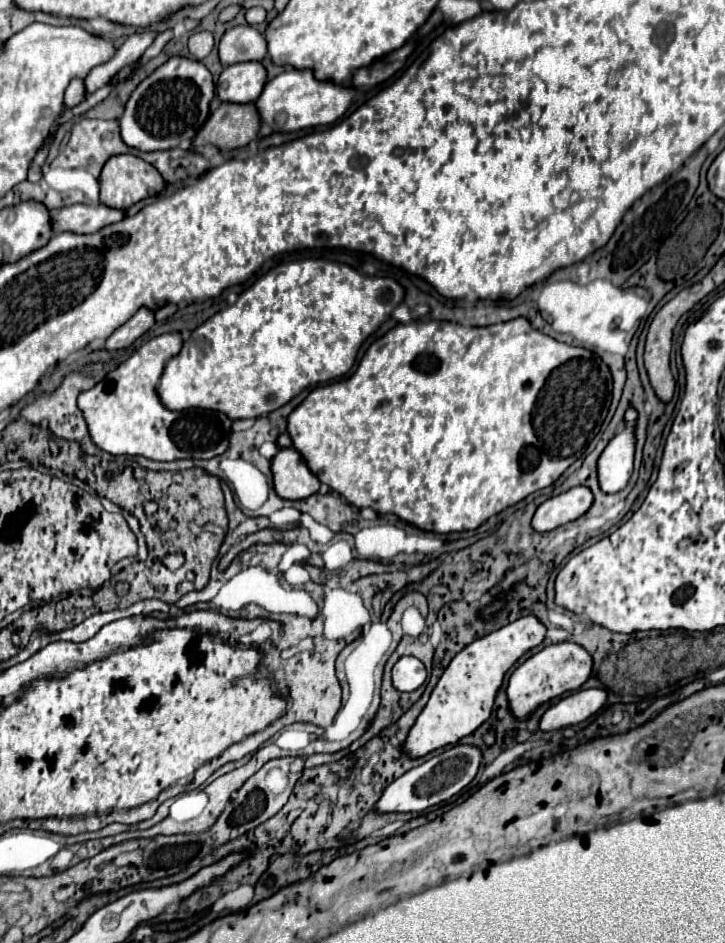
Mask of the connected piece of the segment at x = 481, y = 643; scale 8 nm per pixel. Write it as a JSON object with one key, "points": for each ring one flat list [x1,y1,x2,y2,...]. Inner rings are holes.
{"points":[[529,615,473,641,463,651,459,651,443,671,425,709,411,727,403,743,403,753,409,759,419,759,435,749,455,745,459,739,471,735,483,721,489,719,495,693,499,691,507,669,523,653,537,647,543,641,543,637,545,627,539,623,537,617]]}

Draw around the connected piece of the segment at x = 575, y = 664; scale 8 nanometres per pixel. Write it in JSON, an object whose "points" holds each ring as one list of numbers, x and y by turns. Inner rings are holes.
{"points":[[555,643,541,649,511,673,507,683,509,711,517,721,529,719,543,703,549,703,551,699,567,691,579,689,591,675,591,665,593,665,591,655,577,643]]}

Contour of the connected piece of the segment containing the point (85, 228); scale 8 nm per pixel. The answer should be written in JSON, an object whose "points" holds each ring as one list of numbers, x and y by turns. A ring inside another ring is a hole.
{"points":[[103,203,97,205,69,205,53,215,53,231,95,233,97,229,125,219,123,209,113,209]]}

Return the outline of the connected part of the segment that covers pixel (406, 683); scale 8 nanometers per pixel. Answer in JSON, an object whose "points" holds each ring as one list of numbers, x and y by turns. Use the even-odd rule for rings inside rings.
{"points":[[401,657,393,665,393,687,397,691,415,691,423,685,427,673,417,657]]}

